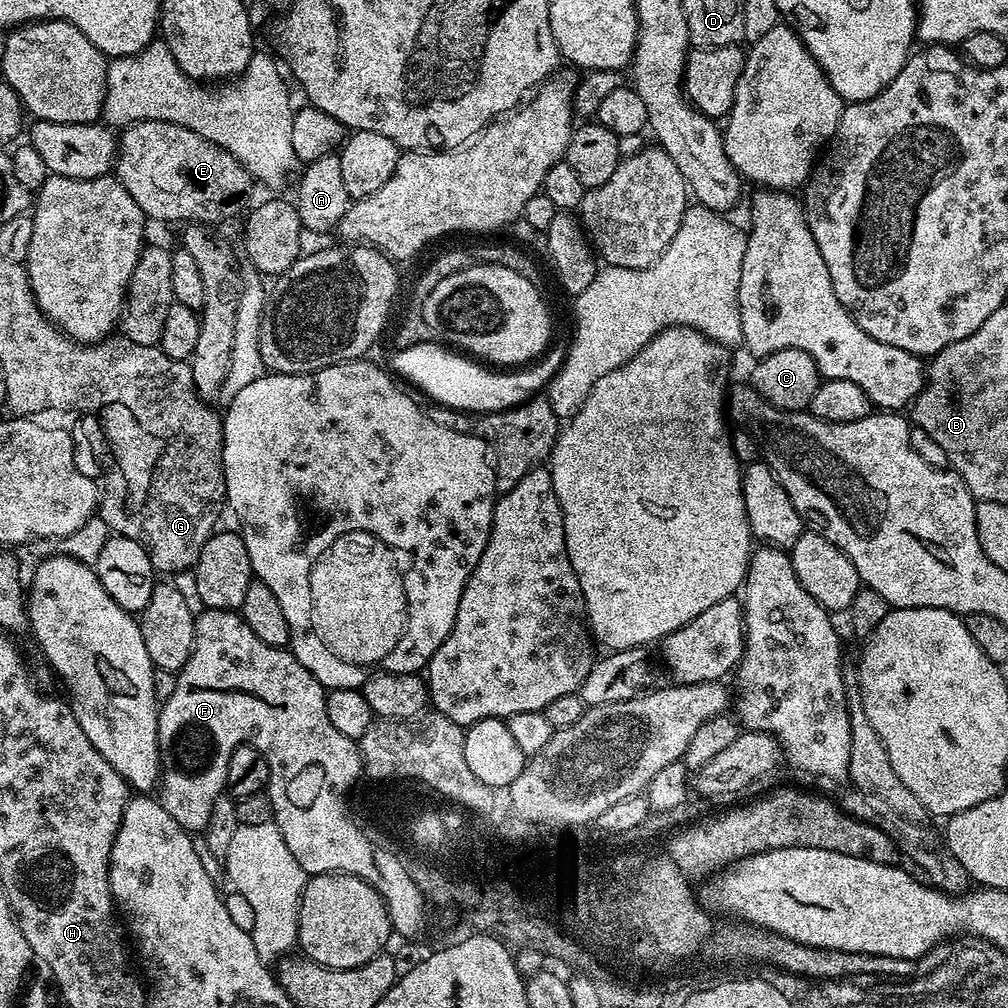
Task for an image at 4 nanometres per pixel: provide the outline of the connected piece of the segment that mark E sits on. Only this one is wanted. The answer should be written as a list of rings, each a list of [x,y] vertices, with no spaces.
[[[143,120],[127,125],[118,140],[118,151],[114,165],[114,175],[122,186],[138,202],[145,217],[152,220],[188,220],[184,222],[208,222],[204,220],[224,220],[232,212],[232,203],[248,192],[250,177],[225,148],[219,148],[214,142],[194,134],[186,126],[174,122]]]

